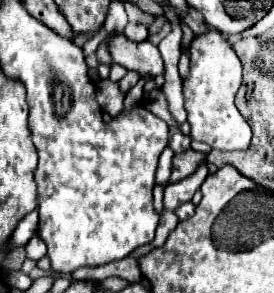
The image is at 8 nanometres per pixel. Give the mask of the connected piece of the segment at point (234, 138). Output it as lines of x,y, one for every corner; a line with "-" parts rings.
208,30
206,34
200,34
190,44
190,70
184,78
185,109
187,121
190,124
190,137
198,142
206,142
216,150
246,150
252,140
250,124
242,118
242,114
236,108
236,92
242,86
242,62
228,44
228,40
218,30

